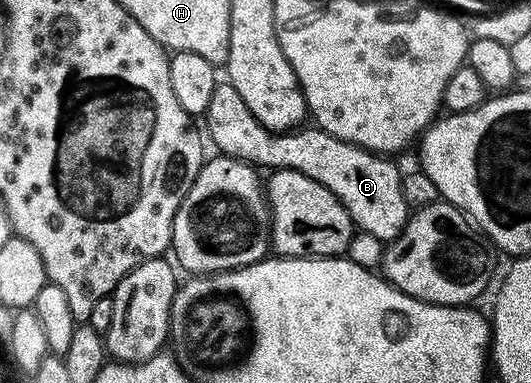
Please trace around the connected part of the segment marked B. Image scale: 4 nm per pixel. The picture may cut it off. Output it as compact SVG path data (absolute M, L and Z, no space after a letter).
M229 82L216 83L213 98L209 98L206 120L206 135L209 140L211 135L212 142L219 147L216 149L222 155L254 164L259 170L297 170L313 178L313 182L321 182L321 186L325 186L325 190L329 190L329 194L333 194L341 206L345 206L351 223L358 231L390 242L399 237L407 224L409 209L401 190L403 172L391 161L394 159L345 142L318 126L300 126L289 132L270 132L261 126L261 122L257 122L257 118L253 118L253 110L245 106L241 94L237 94Z

